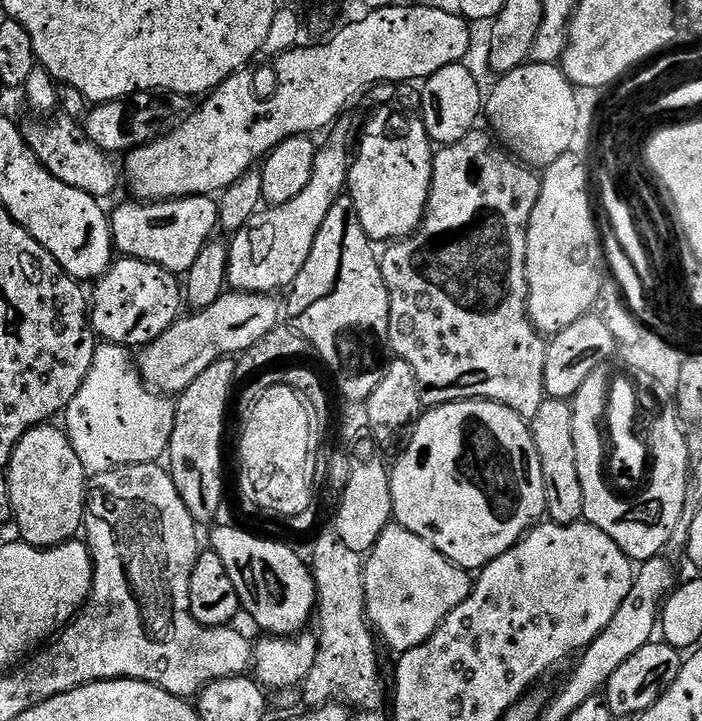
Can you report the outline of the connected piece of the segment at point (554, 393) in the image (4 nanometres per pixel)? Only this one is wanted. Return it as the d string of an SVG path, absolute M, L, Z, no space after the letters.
M589 314L578 318L574 326L566 326L566 330L555 333L547 341L546 378L544 391L553 400L568 400L575 397L576 391L594 374L600 364L608 364L613 359L612 351L618 348L614 335L610 334L599 314Z

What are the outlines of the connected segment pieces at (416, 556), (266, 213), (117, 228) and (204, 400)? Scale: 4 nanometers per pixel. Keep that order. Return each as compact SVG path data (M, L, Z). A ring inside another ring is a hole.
M391 523L378 538L372 551L367 553L364 563L365 576L365 606L367 617L371 627L378 633L379 639L389 644L396 654L410 651L414 646L426 642L434 630L458 606L472 593L473 577L469 569L460 568L454 562L450 562L441 552L434 550L430 542L418 538L410 530L406 530L401 524Z
M344 132L331 133L332 141L328 145L321 147L314 158L314 174L310 178L310 183L306 185L306 190L302 190L302 194L298 194L298 198L290 198L290 202L282 202L281 204L273 204L265 207L263 210L256 212L252 218L240 230L238 230L230 240L228 249L228 271L227 283L238 292L266 292L269 294L279 293L279 288L283 290L291 289L292 283L298 278L298 274L302 270L302 266L306 266L306 258L310 258L310 250L314 250L314 238L318 238L318 230L322 230L322 222L326 222L326 214L330 214L330 210L334 206L334 202L342 195L345 195L348 186L348 169L350 167L350 148L348 152L348 136Z
M183 196L177 200L131 203L111 209L115 251L134 260L157 264L173 274L187 274L190 271L202 248L213 239L220 223L219 206L212 196Z
M232 358L216 360L175 401L176 421L166 464L186 508L200 526L211 525L224 504L224 419L228 416L228 399L236 380L236 362Z

